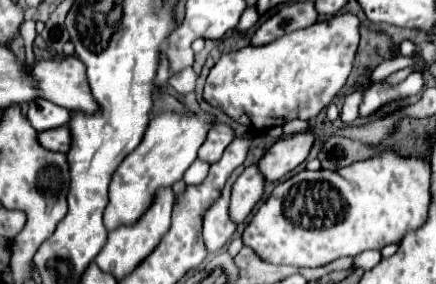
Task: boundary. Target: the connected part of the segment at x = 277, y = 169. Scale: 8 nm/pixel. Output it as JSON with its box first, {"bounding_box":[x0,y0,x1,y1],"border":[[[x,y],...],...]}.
{"bounding_box":[258,130,316,184],"border":[[[306,130],[294,136],[280,138],[276,144],[272,144],[258,164],[260,172],[266,178],[266,184],[278,182],[288,172],[292,172],[298,164],[302,164],[308,158],[314,140],[316,140],[314,130]]]}

